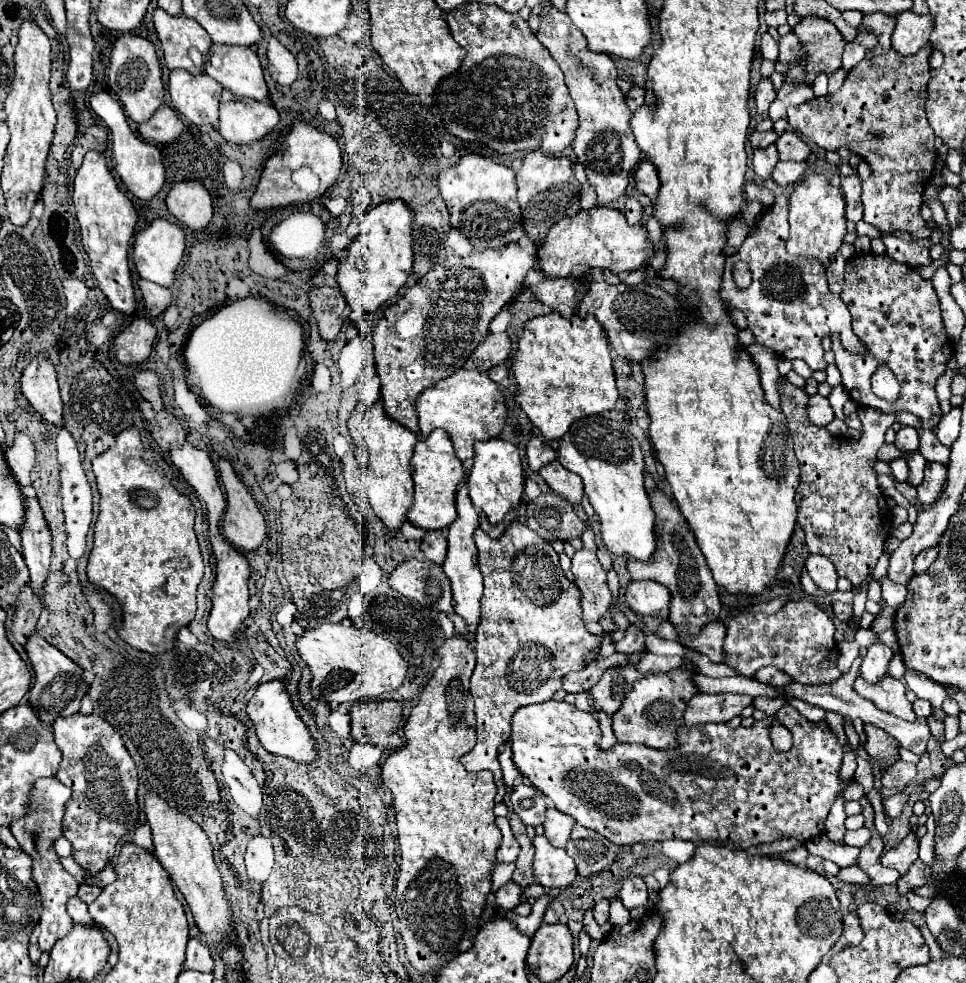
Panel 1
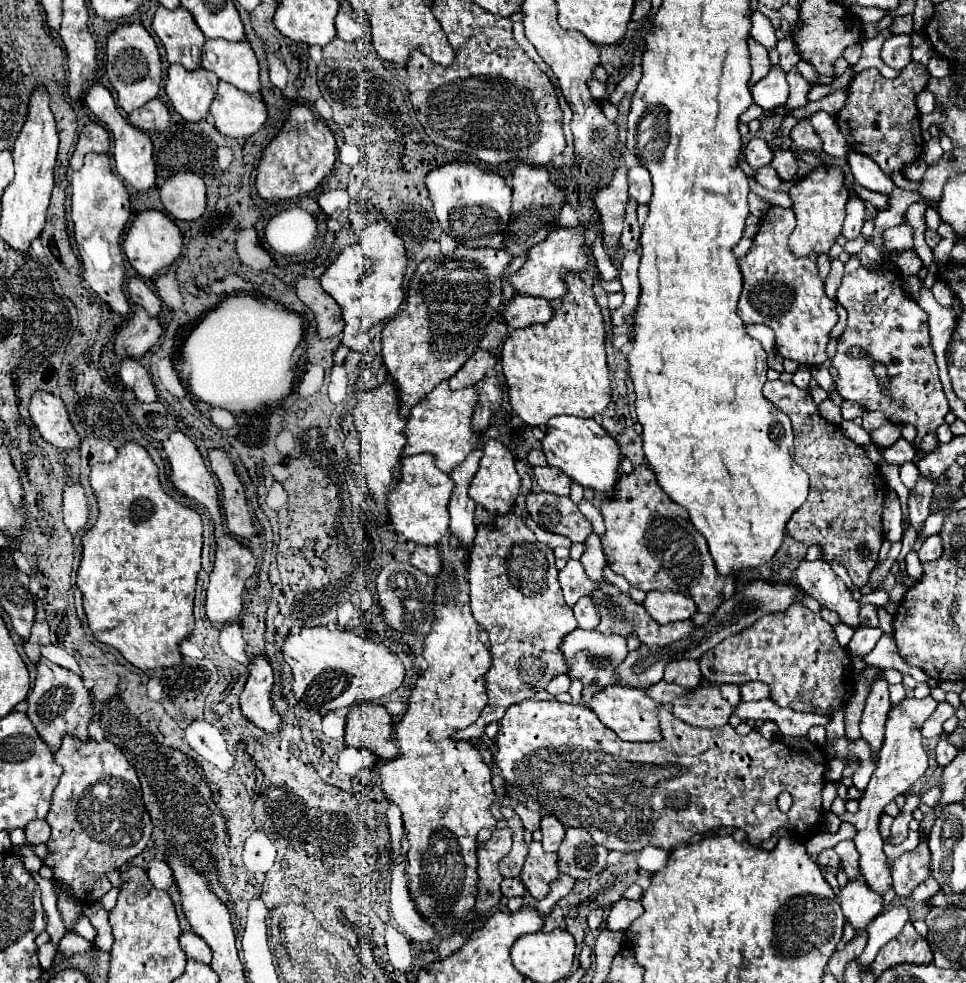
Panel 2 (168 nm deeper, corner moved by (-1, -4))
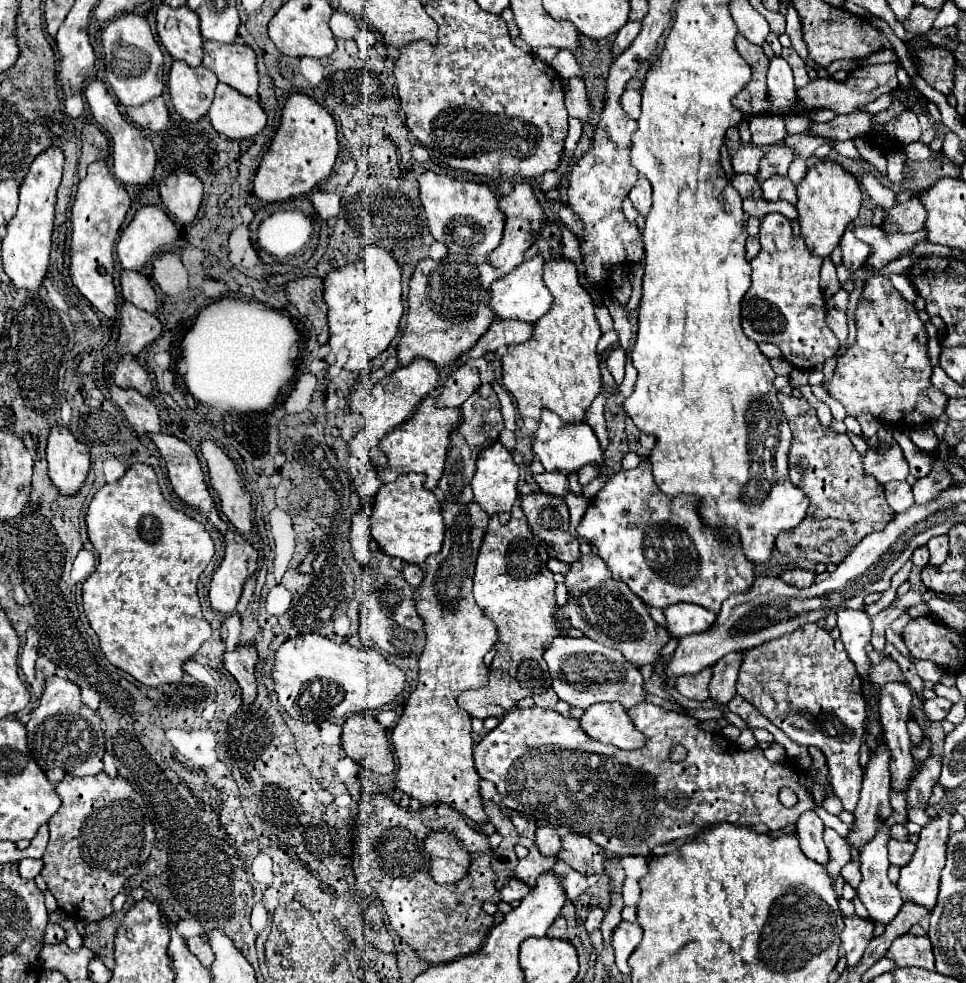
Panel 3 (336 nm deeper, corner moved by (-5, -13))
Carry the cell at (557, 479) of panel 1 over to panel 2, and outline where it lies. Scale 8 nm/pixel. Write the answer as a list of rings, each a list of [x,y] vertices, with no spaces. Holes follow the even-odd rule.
[[[537,466],[537,468],[533,468],[533,476],[543,492],[551,492],[557,496],[569,496],[571,478],[565,476],[565,472],[557,470],[553,466],[543,466],[543,468]]]

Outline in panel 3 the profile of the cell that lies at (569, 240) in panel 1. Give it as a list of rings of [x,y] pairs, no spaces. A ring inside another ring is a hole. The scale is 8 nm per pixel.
[[[535,255],[529,261],[523,261],[515,271],[497,279],[491,285],[491,309],[501,319],[519,319],[519,321],[537,321],[553,307],[553,295],[543,281],[543,255]]]

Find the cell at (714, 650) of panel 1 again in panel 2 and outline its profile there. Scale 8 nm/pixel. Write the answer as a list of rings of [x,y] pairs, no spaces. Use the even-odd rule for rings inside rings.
[[[599,580],[597,588],[589,594],[589,598],[591,598],[593,606],[597,608],[597,614],[601,616],[601,622],[597,626],[597,630],[601,634],[619,634],[619,636],[625,636],[625,638],[627,636],[637,636],[641,640],[641,644],[647,644],[647,646],[653,646],[653,644],[655,646],[667,646],[667,644],[671,644],[675,640],[681,640],[681,638],[689,636],[693,632],[693,628],[695,628],[689,620],[685,620],[685,622],[673,622],[673,624],[665,624],[665,626],[657,624],[645,612],[643,604],[633,602],[629,594],[621,592],[617,586],[609,584],[607,580]]]

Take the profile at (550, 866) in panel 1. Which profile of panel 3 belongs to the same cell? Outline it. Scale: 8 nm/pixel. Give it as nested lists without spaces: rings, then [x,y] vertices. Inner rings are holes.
[[[535,847],[529,849],[529,855],[525,859],[519,859],[519,865],[515,869],[515,877],[525,881],[531,889],[535,887],[535,879],[543,873],[553,871],[553,865],[557,863],[557,857],[545,857]]]

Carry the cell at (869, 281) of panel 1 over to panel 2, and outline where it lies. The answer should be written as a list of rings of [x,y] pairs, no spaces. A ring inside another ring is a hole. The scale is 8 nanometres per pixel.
[[[887,266],[877,270],[859,268],[857,272],[843,276],[837,290],[837,300],[849,316],[837,344],[837,354],[831,360],[837,368],[835,384],[841,398],[857,402],[865,410],[879,410],[893,424],[913,424],[917,428],[917,438],[913,444],[923,452],[933,452],[939,444],[935,430],[943,424],[949,404],[939,382],[925,310],[903,290],[903,278]],[[851,346],[861,348],[867,358],[849,356],[847,350]],[[877,362],[887,368],[889,384],[885,390],[873,374],[873,366]]]

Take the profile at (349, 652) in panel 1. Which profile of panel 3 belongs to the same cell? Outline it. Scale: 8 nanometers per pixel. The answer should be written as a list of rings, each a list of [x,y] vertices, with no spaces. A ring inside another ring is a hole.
[[[301,635],[287,639],[275,653],[271,671],[279,705],[289,717],[315,721],[327,717],[347,717],[353,713],[379,709],[391,703],[405,685],[405,673],[373,649],[357,649],[349,643],[335,643],[323,635]]]

